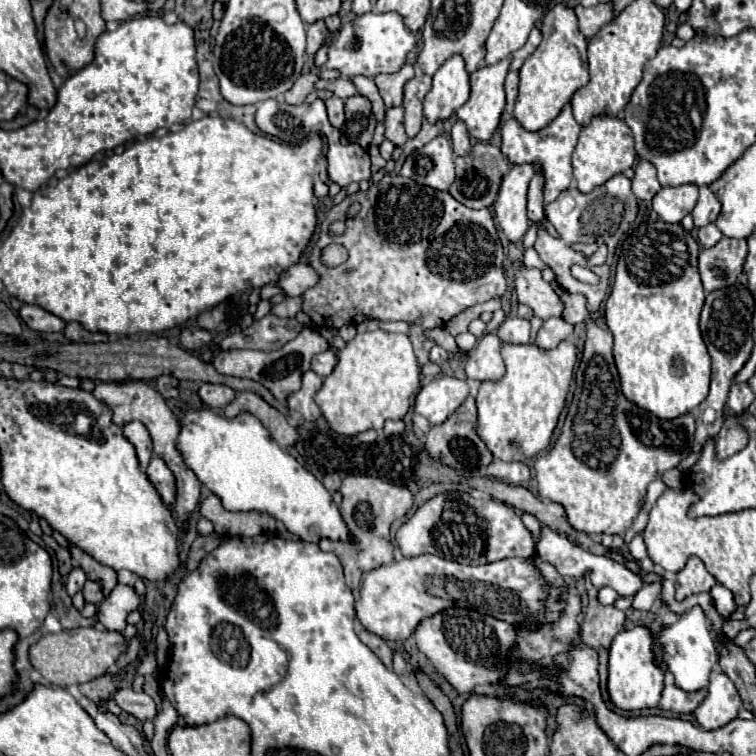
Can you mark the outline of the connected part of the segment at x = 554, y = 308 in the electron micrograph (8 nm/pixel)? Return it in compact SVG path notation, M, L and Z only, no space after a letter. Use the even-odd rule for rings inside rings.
M512 263L512 269L514 289L520 303L528 305L540 319L562 315L562 303L554 289L542 279L540 269L528 269L520 263Z

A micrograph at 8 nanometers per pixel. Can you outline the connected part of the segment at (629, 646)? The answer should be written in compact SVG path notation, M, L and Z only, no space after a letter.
M638 625L620 631L612 641L608 663L608 695L614 707L622 711L652 709L660 701L662 687L664 687L664 671L654 665L650 629Z

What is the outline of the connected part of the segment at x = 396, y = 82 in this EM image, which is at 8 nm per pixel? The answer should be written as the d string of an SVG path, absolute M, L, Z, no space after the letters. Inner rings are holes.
M406 63L396 75L376 75L376 79L374 79L376 87L388 109L402 105L404 83L412 77L414 77L414 67L410 63Z

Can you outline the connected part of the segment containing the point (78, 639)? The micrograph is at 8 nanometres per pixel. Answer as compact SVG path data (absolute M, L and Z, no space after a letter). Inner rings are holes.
M78 627L78 629L70 629L70 631L42 635L30 647L28 659L30 659L32 667L38 669L48 683L54 683L58 687L68 687L68 685L86 683L94 677L104 675L108 671L108 667L116 663L116 659L120 657L122 651L126 651L126 641L124 641L122 633L98 631L94 627Z

